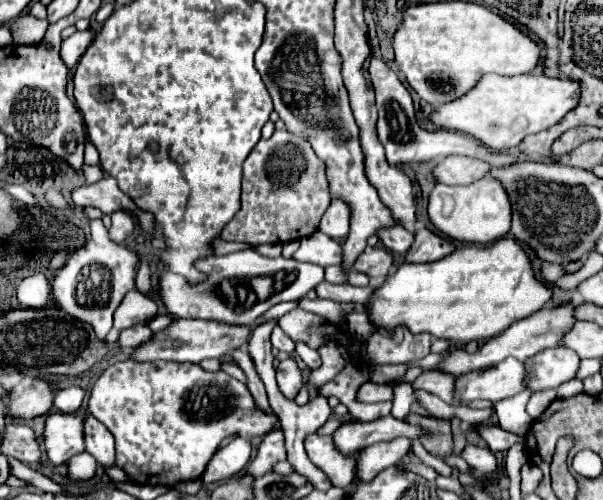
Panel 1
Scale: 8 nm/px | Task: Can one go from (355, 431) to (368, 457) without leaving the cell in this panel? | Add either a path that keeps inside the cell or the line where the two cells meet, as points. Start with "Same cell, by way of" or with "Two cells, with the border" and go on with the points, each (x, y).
Two cells, with the border (358, 455), (359, 452), (363, 450), (363, 448), (366, 448), (371, 444), (394, 440), (397, 439), (399, 436), (407, 437), (412, 440)

